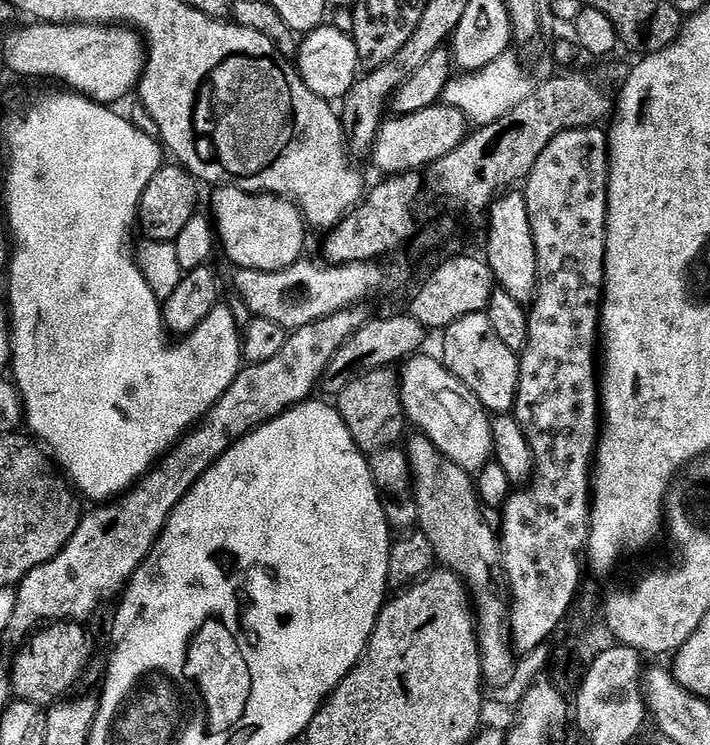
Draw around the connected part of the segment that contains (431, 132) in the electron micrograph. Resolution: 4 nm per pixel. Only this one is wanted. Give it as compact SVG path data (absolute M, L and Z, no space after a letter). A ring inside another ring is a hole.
M439 102L416 113L403 114L383 121L370 153L370 160L385 175L419 171L442 159L467 137L469 119L450 102Z

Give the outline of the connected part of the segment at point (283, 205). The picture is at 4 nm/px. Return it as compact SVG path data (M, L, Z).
M239 190L225 191L220 200L220 224L218 220L218 240L224 243L228 256L236 268L254 270L282 270L294 266L305 255L304 214L295 203L282 196L253 194Z

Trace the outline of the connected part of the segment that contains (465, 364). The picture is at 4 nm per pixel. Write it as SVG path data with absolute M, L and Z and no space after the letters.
M466 314L465 317L443 329L442 336L444 336L444 353L442 353L444 365L479 398L482 406L487 408L489 413L511 413L516 406L518 382L522 378L517 353L510 351L502 343L502 338L496 340L498 344L494 342L486 344L484 352L488 356L482 356L482 360L476 360L476 370L480 372L480 376L472 378L472 314Z

